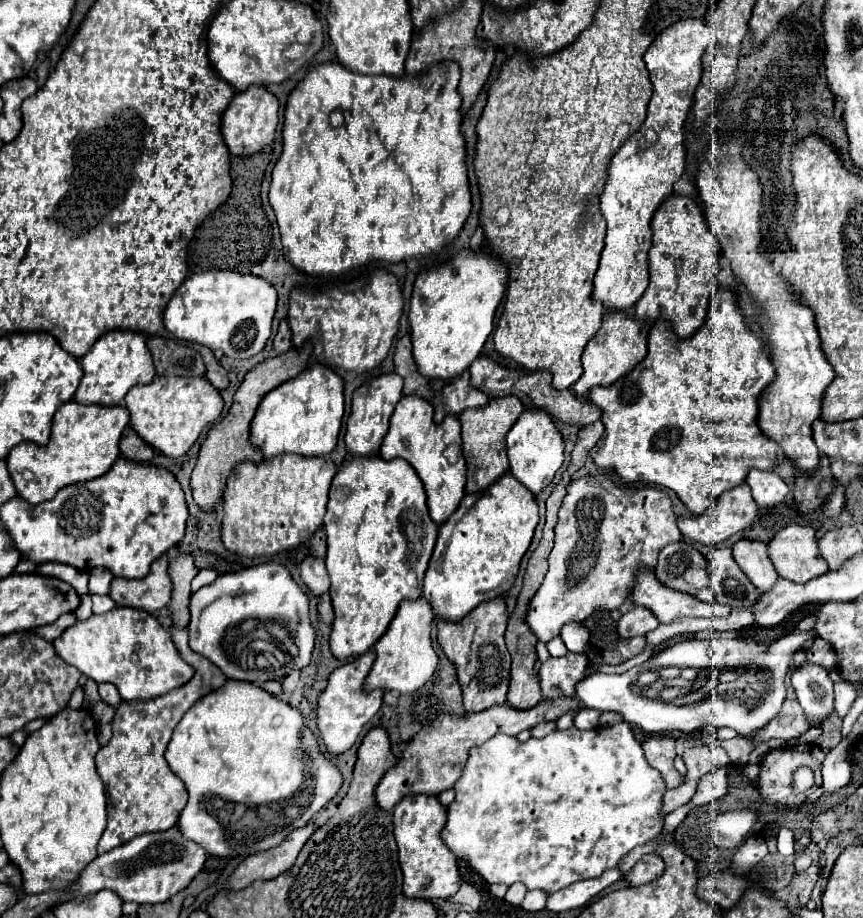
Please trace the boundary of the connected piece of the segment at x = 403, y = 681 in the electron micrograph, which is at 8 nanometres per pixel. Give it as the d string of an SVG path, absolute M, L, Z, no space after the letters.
M423 596L401 602L393 622L389 624L389 630L375 644L377 660L373 662L373 668L365 680L367 692L381 688L381 690L397 690L401 694L411 694L413 690L419 690L433 676L439 662L439 656L431 644L433 618L435 612Z

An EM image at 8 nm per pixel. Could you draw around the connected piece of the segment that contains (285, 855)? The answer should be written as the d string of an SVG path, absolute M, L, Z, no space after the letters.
M307 824L305 828L289 834L289 838L285 838L285 842L281 842L279 846L245 858L223 884L223 890L243 890L255 880L271 880L283 874L297 860L297 854L301 852L313 830L317 830L317 826Z

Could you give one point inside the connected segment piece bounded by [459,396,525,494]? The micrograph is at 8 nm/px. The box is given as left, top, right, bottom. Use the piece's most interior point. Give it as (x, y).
(484, 429)

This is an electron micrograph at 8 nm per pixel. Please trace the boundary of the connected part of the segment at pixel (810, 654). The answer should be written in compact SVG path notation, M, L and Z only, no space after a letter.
M815 638L813 644L805 650L807 660L825 666L827 670L833 670L837 666L837 658L835 658L835 650L829 646L829 642L825 642L823 638Z

